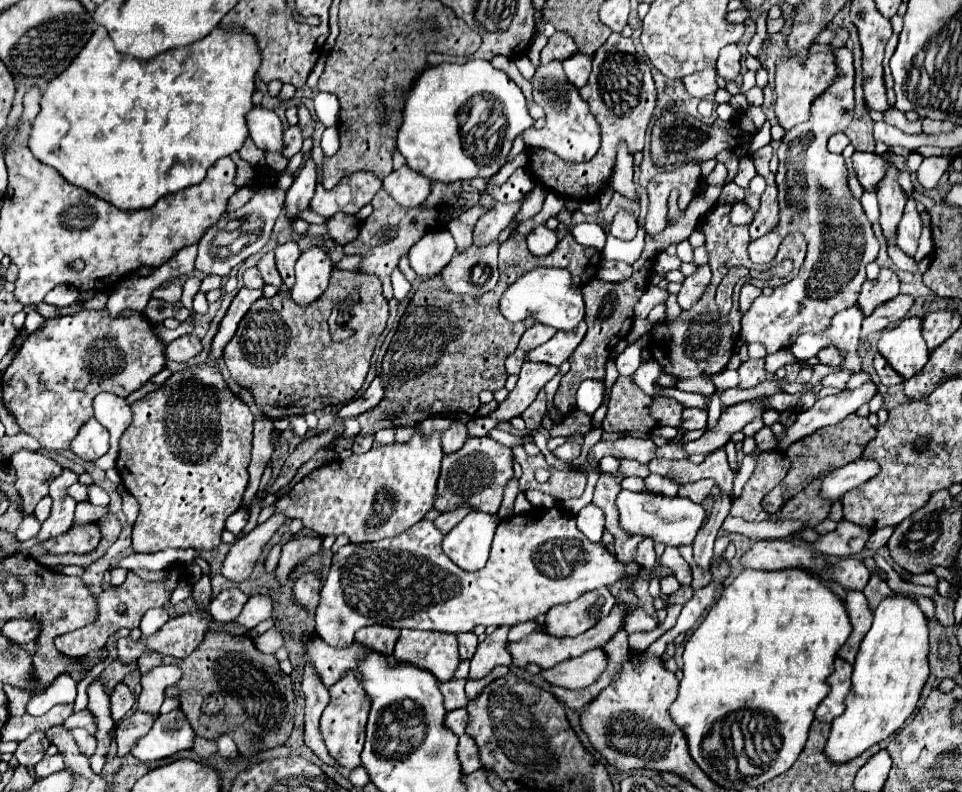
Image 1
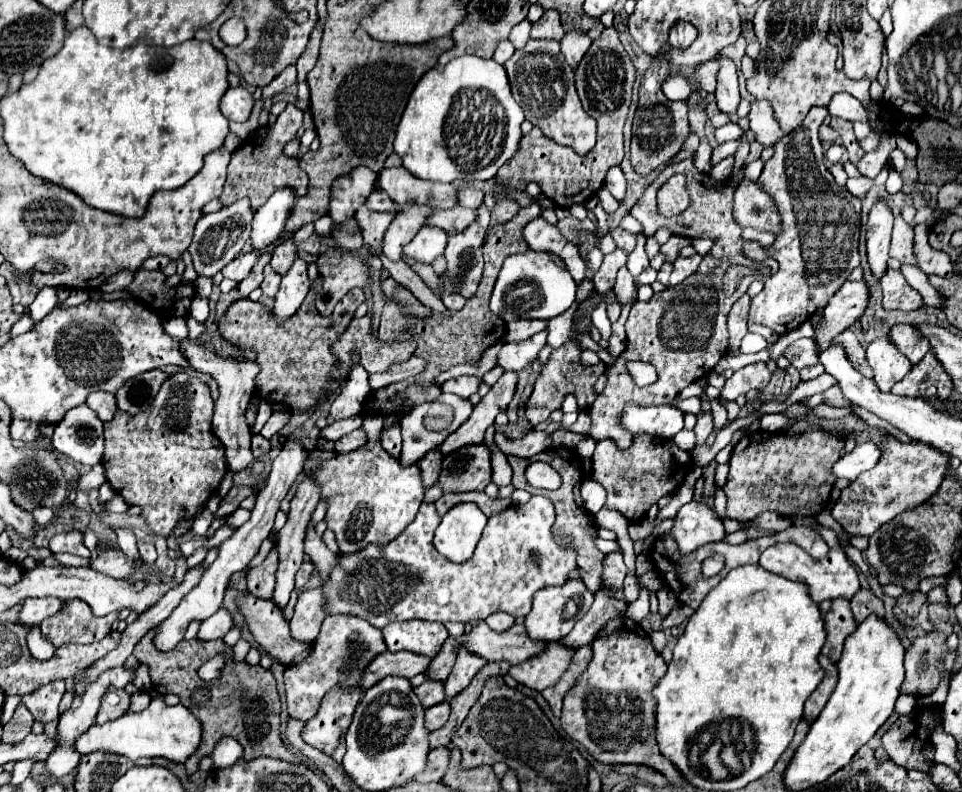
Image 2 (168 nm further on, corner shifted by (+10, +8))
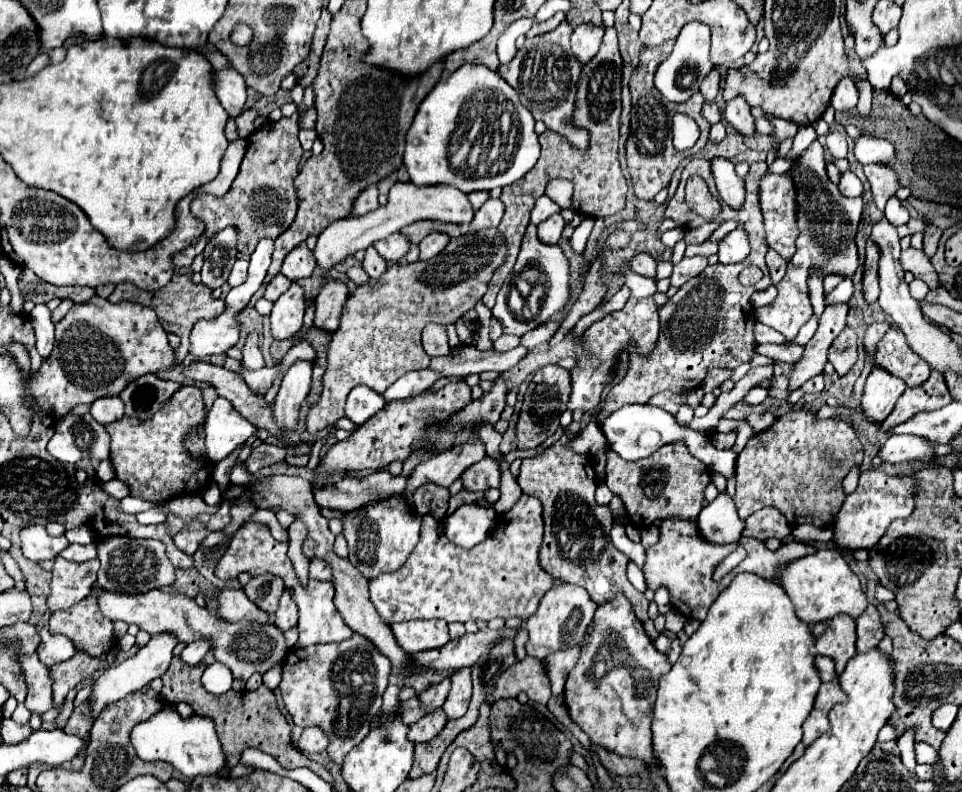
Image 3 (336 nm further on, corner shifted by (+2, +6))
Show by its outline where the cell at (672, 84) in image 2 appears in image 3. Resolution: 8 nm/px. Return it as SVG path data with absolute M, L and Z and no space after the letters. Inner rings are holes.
M687 22L683 26L671 54L657 68L657 74L655 74L655 86L669 102L685 102L695 92L699 92L701 80L709 74L709 70L713 70L713 64L709 60L709 44L711 44L709 26L705 26L701 22Z

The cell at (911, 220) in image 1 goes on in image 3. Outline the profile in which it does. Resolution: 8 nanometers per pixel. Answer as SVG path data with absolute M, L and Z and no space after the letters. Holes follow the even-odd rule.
M915 248L903 250L903 252L901 252L901 264L903 264L903 270L907 270L907 272L911 272L915 278L923 280L923 282L929 286L929 290L939 288L937 272L935 272L935 268L931 266L929 258L923 254L923 250L915 250Z

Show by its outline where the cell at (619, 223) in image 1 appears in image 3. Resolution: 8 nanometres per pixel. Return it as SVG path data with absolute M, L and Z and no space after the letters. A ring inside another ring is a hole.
M639 254L639 256L635 256L633 262L631 262L633 272L635 272L635 274L641 274L641 276L647 276L647 278L655 278L655 266L657 266L657 264L655 264L653 258L647 256L647 254Z

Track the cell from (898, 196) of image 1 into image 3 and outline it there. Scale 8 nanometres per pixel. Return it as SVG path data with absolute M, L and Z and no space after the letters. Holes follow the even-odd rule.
M867 246L865 262L863 262L863 298L865 302L873 304L877 300L877 250Z

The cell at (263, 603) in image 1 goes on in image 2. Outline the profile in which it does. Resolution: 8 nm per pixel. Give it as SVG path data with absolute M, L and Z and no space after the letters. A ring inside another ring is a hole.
M219 608L219 612L217 614L213 614L213 616L209 616L203 624L201 624L201 628L199 628L199 638L205 638L205 640L213 640L213 638L223 638L229 630L231 630L231 626L233 626L233 616L231 616L231 612L227 610L227 608Z

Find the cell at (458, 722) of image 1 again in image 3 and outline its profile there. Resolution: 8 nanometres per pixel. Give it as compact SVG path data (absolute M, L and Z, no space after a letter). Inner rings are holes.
M435 710L433 714L423 716L419 722L415 722L415 724L409 726L409 740L413 744L429 742L431 738L435 738L443 730L445 724L447 724L445 712L443 710Z

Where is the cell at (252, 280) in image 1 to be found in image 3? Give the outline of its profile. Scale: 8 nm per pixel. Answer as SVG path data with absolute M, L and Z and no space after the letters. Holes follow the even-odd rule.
M237 260L235 262L235 266L233 266L231 274L229 274L229 280L227 280L229 286L239 286L239 284L245 282L245 278L247 278L247 266L249 266L247 260Z

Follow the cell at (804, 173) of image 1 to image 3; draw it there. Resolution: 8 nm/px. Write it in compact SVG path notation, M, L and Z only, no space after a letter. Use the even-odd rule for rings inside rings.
M813 142L807 148L807 152L797 162L793 162L793 168L789 174L793 176L797 186L797 206L799 206L797 222L801 232L797 238L797 252L787 266L787 274L783 282L777 284L777 290L779 290L777 300L771 306L763 306L755 310L755 320L771 328L777 328L777 331L786 337L787 342L791 342L796 337L801 326L809 320L809 314L813 314L813 306L809 302L809 292L807 292L809 270L821 268L825 276L855 274L859 266L855 234L857 234L857 226L863 210L861 198L841 198L837 186L829 182L825 172L823 146L819 142Z

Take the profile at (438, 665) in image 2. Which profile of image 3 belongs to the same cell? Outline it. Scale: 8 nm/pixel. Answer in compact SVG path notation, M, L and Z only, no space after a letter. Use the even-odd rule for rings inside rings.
M449 678L445 682L439 682L437 686L431 686L429 690L425 690L425 694L419 696L421 708L425 710L425 714L431 714L433 710L441 708L447 698L447 692L449 692Z

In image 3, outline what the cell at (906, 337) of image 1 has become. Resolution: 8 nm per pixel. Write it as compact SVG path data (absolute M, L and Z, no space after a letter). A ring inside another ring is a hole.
M875 366L865 382L861 396L861 412L865 420L867 422L885 420L891 414L897 398L905 392L905 388L907 386L905 382L901 382L901 378L893 378L885 374L885 370Z

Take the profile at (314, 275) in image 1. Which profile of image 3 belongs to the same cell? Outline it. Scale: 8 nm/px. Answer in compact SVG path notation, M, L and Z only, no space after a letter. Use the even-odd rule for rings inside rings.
M291 284L291 288L275 302L271 312L271 336L275 340L287 340L295 336L303 326L305 316L305 296L299 284Z

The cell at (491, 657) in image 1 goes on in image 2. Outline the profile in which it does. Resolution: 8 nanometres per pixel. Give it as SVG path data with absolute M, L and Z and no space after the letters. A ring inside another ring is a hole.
M461 648L457 654L457 662L449 674L449 678L445 680L445 694L447 694L447 702L459 694L469 682L471 678L487 664L485 658L469 652L467 648Z

